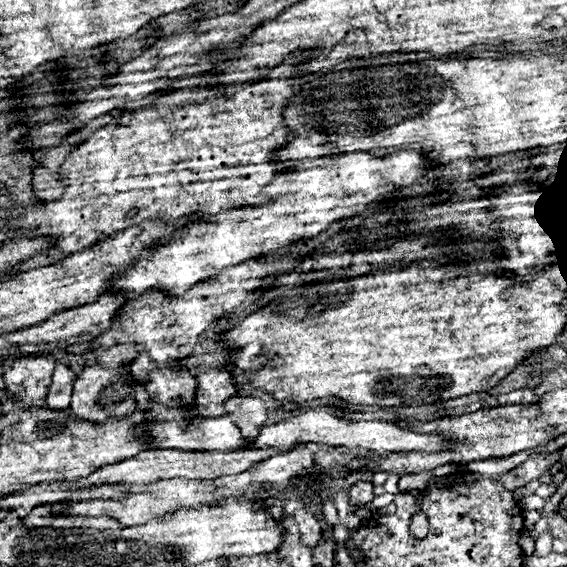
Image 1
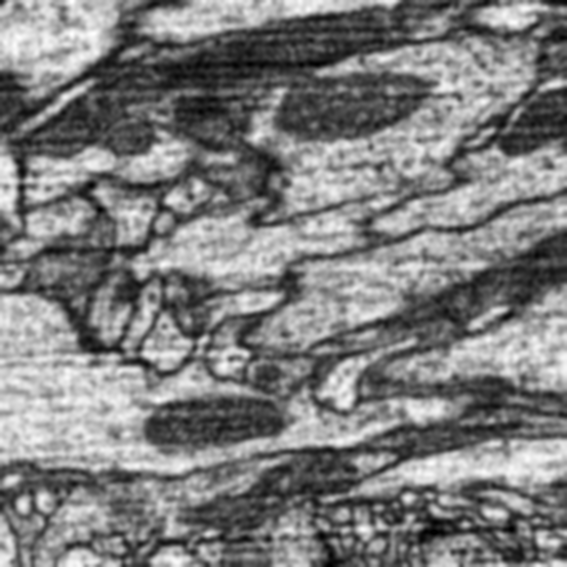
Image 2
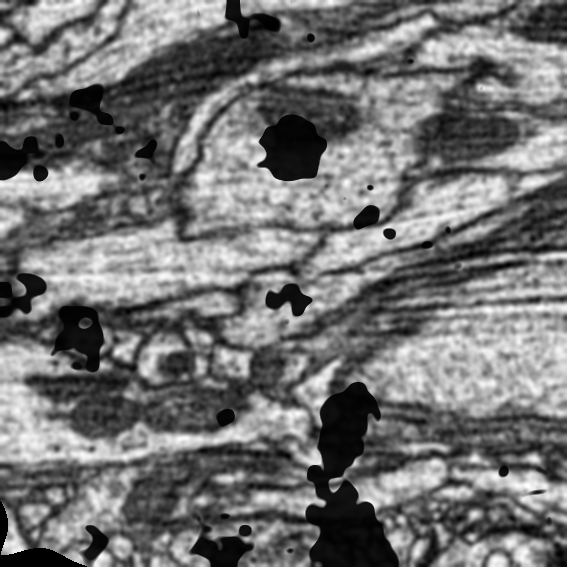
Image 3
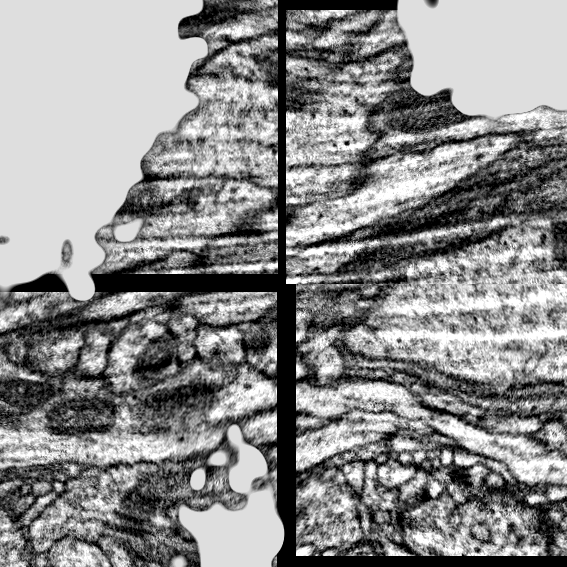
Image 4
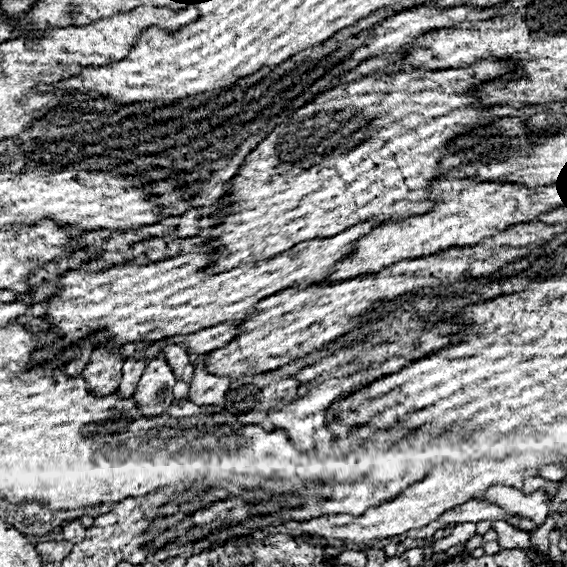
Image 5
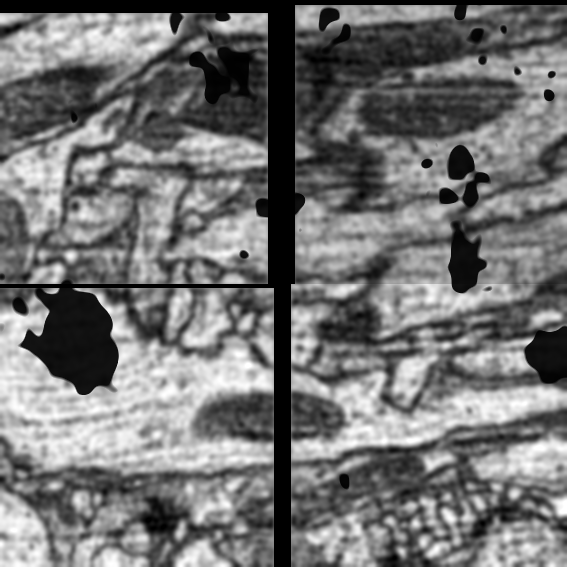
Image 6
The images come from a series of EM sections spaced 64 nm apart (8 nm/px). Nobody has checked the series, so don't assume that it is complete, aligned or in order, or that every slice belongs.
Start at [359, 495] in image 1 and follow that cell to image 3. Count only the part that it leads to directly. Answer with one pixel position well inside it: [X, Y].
[397, 543]

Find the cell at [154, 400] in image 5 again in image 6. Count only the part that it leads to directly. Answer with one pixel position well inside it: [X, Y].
[211, 310]

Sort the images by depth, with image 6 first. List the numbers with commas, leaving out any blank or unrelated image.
6, 2, 5, 3, 4, 1

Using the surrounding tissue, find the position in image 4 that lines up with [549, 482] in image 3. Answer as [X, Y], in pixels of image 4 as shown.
[545, 451]

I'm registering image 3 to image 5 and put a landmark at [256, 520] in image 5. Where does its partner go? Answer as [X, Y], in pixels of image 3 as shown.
[252, 494]

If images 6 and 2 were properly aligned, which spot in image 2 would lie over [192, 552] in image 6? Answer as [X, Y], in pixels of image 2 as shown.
[170, 551]

